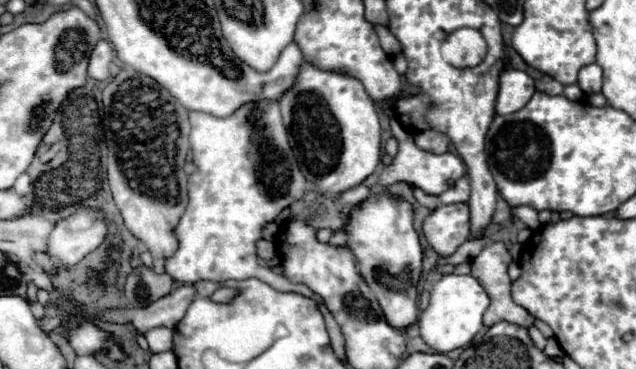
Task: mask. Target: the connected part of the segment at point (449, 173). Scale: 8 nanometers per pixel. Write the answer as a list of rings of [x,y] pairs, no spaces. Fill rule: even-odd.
[[[392,118],[390,120],[390,126],[392,126],[392,132],[394,132],[394,138],[398,140],[398,154],[394,156],[392,164],[390,166],[384,166],[382,174],[380,174],[380,182],[378,186],[382,188],[388,188],[390,184],[396,184],[396,182],[408,182],[412,186],[418,186],[422,188],[426,194],[442,194],[448,186],[452,186],[458,178],[464,176],[464,162],[460,156],[456,154],[450,154],[450,152],[444,152],[444,154],[432,154],[432,152],[426,152],[422,148],[418,148],[414,144],[414,138],[412,134],[396,120]]]

